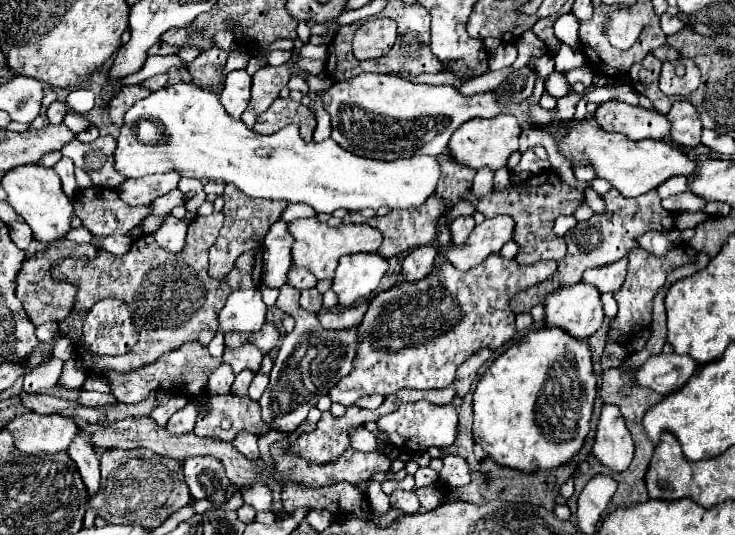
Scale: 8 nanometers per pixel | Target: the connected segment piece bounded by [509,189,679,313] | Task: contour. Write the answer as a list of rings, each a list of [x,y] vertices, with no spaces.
[[[611,189],[605,195],[601,195],[601,199],[605,201],[607,211],[605,213],[595,213],[589,221],[579,221],[571,231],[565,233],[567,255],[559,261],[557,271],[547,281],[543,281],[541,285],[533,285],[531,289],[519,291],[515,297],[511,297],[509,307],[511,307],[513,313],[531,311],[531,307],[543,303],[543,299],[549,293],[553,293],[553,291],[557,291],[561,287],[569,287],[569,285],[579,283],[583,271],[589,269],[589,267],[603,267],[603,265],[619,261],[631,249],[639,247],[637,239],[643,233],[647,233],[649,229],[653,229],[653,221],[655,219],[657,219],[657,229],[665,229],[665,225],[663,225],[665,219],[667,217],[675,219],[675,215],[679,215],[679,211],[665,211],[661,207],[661,197],[659,197],[659,193],[655,189],[645,193],[645,195],[641,195],[641,197],[637,197],[637,199],[627,199],[617,189]]]

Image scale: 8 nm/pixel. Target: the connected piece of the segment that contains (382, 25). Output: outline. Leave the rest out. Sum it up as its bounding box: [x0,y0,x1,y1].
[353,19,397,61]

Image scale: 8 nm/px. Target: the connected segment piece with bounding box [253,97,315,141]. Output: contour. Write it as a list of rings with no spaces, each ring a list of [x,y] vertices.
[[[291,97],[287,99],[275,99],[273,105],[261,113],[257,117],[257,123],[255,123],[255,133],[259,135],[271,135],[287,125],[299,125],[299,131],[301,131],[301,137],[305,141],[311,141],[311,135],[313,135],[313,129],[315,129],[315,119],[313,119],[313,111],[297,101],[293,101]]]

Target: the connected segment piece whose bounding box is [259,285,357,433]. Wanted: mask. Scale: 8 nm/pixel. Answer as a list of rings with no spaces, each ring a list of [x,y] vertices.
[[[291,285],[279,289],[279,299],[275,303],[283,313],[295,319],[295,329],[285,335],[275,365],[269,375],[269,385],[259,399],[263,421],[275,431],[295,431],[301,421],[305,421],[311,407],[317,405],[321,395],[327,395],[329,389],[351,371],[351,363],[357,347],[357,327],[347,331],[327,331],[319,325],[317,315],[301,309],[299,291]]]

